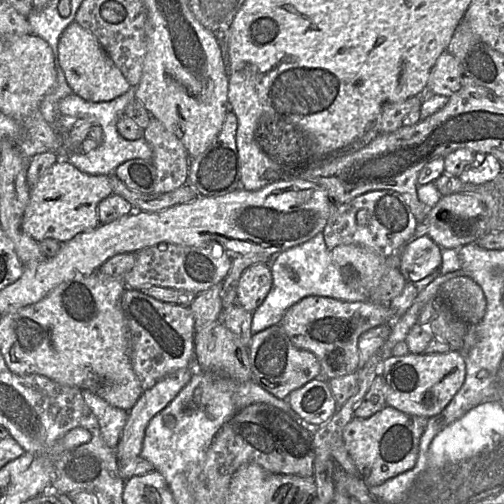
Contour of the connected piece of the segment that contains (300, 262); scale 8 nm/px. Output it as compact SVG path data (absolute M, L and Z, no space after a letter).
M322 231L310 240L274 256L271 262L273 285L263 303L253 312L251 326L253 334L279 324L284 313L307 296L326 296L348 302L371 300L369 292L359 290L357 286L352 286L347 281L345 273L333 261L330 250Z

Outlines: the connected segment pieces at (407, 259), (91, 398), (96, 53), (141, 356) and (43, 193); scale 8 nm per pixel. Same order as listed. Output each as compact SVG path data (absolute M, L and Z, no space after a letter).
M417 233L401 250L400 271L421 291L439 273L442 248L426 233Z
M87 389L81 390L81 393L85 403L98 421L104 442L108 447L115 449L126 424L129 411L111 406Z
M72 22L62 33L59 44L59 61L68 85L74 94L90 102L111 101L126 93L131 85L98 39L88 30Z
M125 288L122 309L126 318L130 359L143 392L159 380L194 364L194 316L190 307L159 301L141 291Z
M60 159L31 187L22 220L23 230L38 243L46 238L65 243L100 225L98 206L111 194L113 189L109 176L84 173L67 159Z

